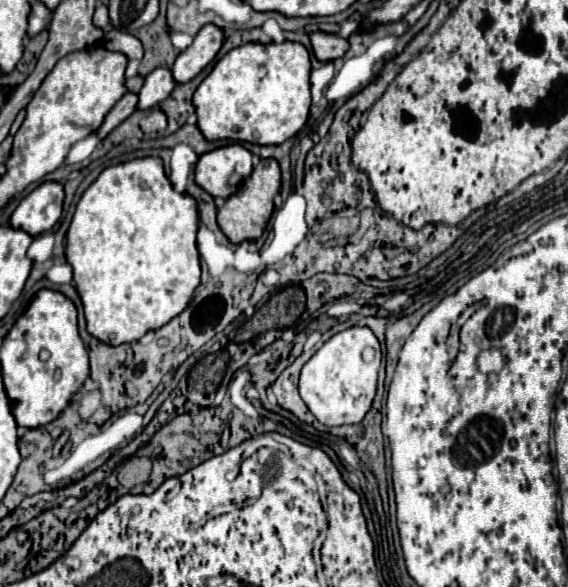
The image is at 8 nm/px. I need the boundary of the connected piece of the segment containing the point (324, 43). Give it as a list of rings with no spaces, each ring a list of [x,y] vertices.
[[[312,32],[310,40],[312,40],[312,50],[320,62],[332,62],[336,58],[342,58],[350,48],[346,38],[326,32]]]

